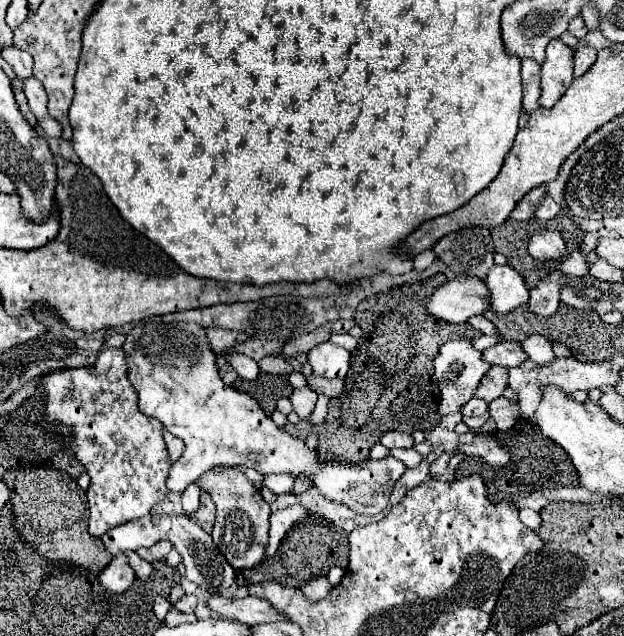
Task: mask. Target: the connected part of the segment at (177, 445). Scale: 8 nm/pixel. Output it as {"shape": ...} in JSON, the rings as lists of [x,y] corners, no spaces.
{"shape":[[[164,433],[164,441],[166,441],[166,449],[168,449],[168,457],[170,457],[170,463],[176,463],[177,452],[183,452],[184,443],[180,439],[176,439],[172,433]]]}

